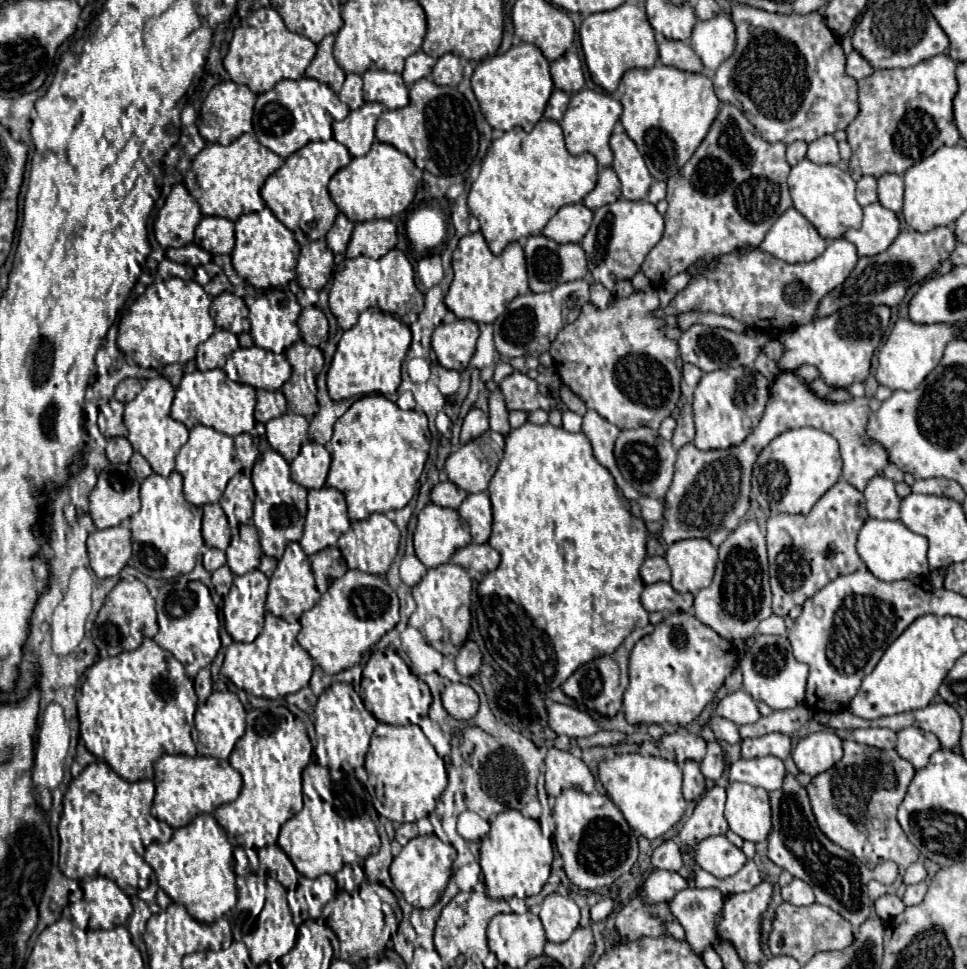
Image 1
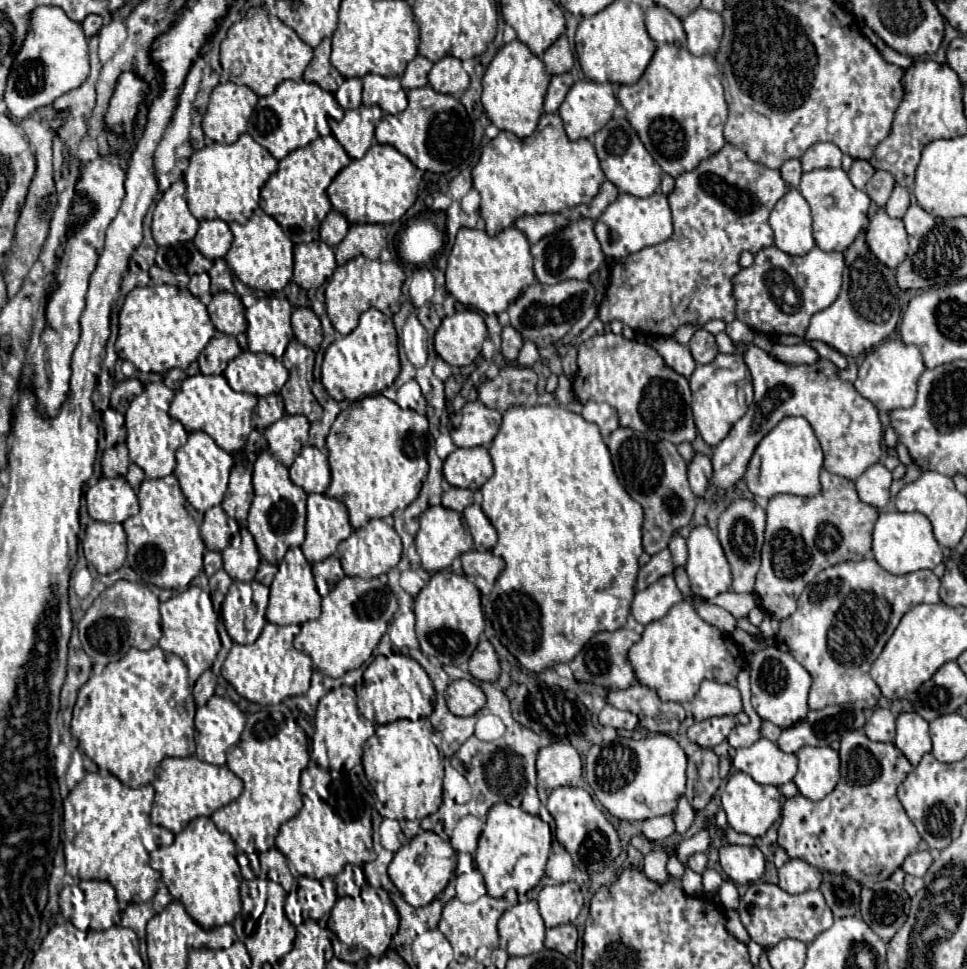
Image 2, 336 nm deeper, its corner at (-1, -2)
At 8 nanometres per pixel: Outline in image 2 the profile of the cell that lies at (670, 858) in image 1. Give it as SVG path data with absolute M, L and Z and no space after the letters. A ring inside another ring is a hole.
M691 854L691 856L687 858L687 866L689 866L693 872L701 874L701 872L707 868L707 856L705 856L705 854Z

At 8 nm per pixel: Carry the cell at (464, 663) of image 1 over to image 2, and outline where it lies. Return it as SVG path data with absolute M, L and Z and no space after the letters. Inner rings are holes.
M485 636L479 640L477 650L469 658L469 672L473 674L473 678L487 680L487 682L495 682L499 676L499 660L495 648Z

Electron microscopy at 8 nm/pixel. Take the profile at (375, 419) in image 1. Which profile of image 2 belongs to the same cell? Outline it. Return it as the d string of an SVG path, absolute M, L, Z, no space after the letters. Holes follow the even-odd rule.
M381 394L367 396L341 410L327 436L331 466L327 496L347 506L355 530L363 528L371 518L385 518L405 510L417 498L429 470L427 432L425 416L403 410Z

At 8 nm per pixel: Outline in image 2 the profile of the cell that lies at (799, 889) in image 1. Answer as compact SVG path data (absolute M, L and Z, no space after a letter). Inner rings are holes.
M789 860L779 868L779 886L789 894L803 894L807 890L817 890L821 884L821 870L809 866L801 860Z

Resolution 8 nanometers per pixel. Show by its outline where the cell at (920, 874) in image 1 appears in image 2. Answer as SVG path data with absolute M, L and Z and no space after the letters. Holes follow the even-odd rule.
M913 852L913 854L909 854L909 856L905 858L905 862L903 862L901 868L903 868L907 874L911 874L911 876L923 878L923 876L927 874L931 862L933 862L931 852Z

